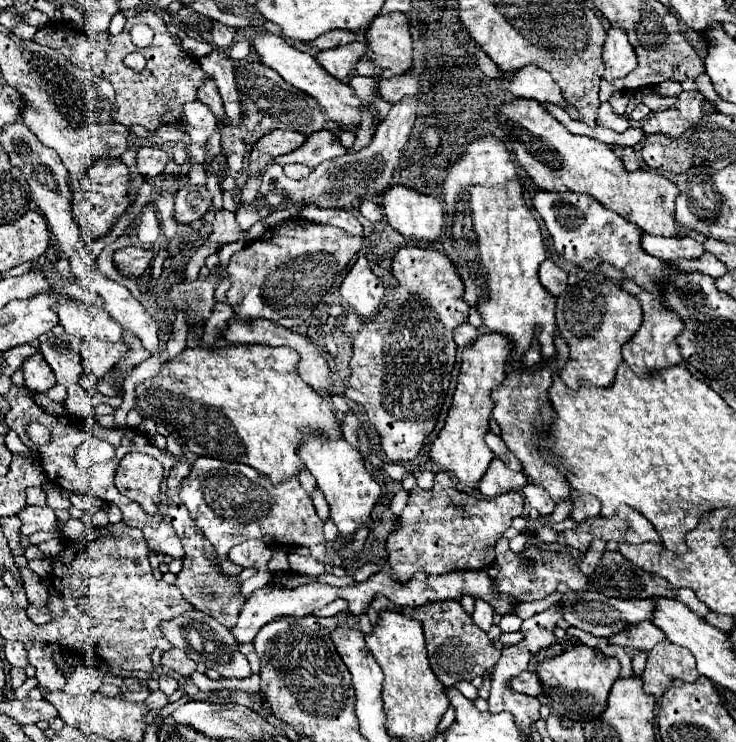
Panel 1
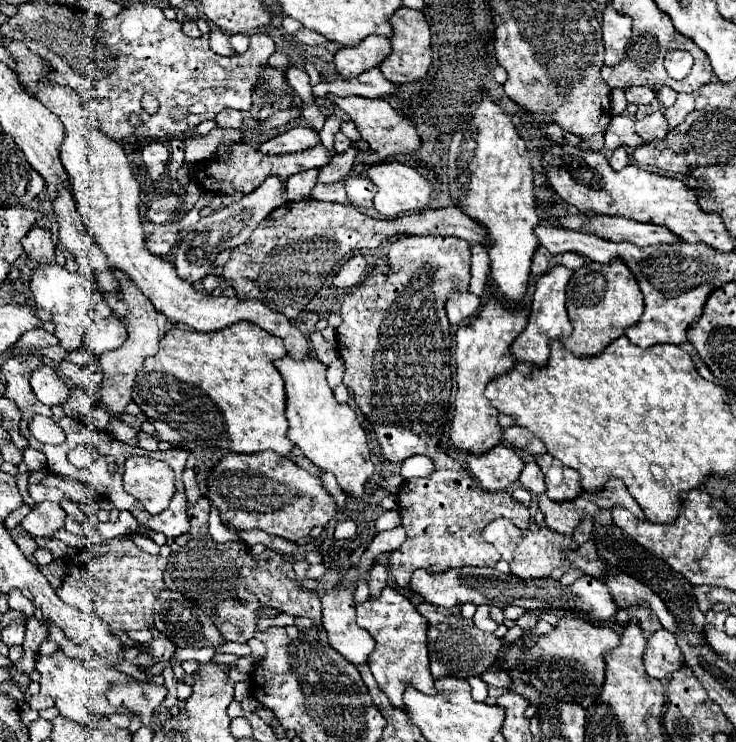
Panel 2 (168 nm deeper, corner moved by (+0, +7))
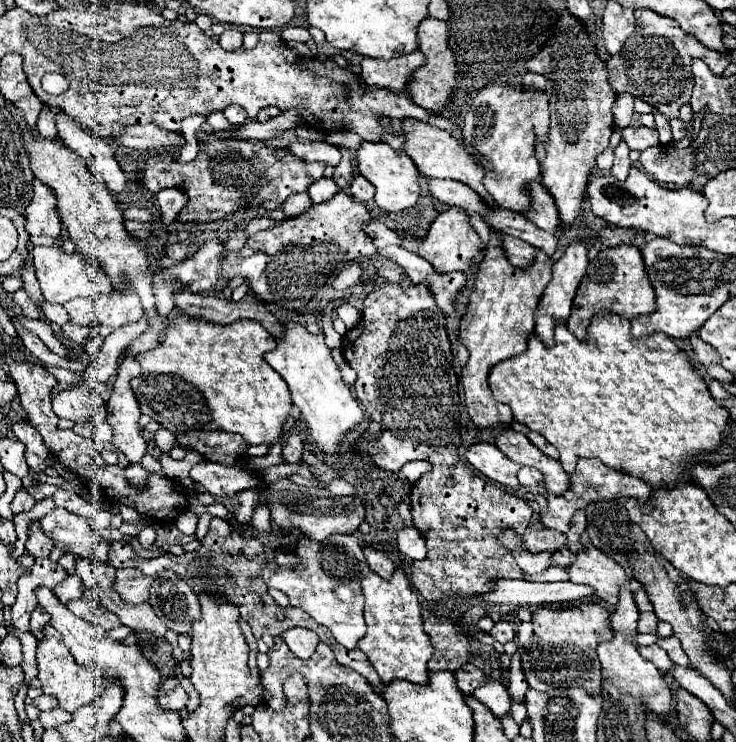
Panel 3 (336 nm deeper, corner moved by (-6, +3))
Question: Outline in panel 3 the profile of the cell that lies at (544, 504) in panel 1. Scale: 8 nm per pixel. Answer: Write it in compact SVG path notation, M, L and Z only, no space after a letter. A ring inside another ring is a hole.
M521 467L521 471L517 473L517 479L521 485L529 487L529 485L537 485L543 481L543 475L537 471L537 469L531 469L531 467Z

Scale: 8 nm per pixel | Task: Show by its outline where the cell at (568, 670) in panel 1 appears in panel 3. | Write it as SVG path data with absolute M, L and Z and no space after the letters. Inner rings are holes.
M581 603L577 607L537 607L533 609L533 637L529 647L525 647L521 655L523 673L527 683L537 691L549 691L549 689L565 689L565 687L585 687L587 691L601 691L601 663L597 659L595 647L599 641L611 639L609 623L609 611L601 603Z

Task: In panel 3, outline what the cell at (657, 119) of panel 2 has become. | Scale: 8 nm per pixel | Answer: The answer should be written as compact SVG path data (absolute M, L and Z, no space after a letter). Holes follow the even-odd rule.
M625 127L621 131L623 135L623 141L627 143L629 149L637 149L637 151L643 151L647 147L655 147L659 143L657 139L657 131L655 129L647 129L647 127Z

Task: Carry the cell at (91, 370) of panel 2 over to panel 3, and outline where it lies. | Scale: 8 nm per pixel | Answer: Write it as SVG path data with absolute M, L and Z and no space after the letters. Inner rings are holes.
M47 367L49 369L49 373L59 381L59 385L61 387L65 387L65 385L73 385L71 381L75 381L77 379L77 375L79 373L73 373L73 371L67 371L67 369L59 369L59 367Z

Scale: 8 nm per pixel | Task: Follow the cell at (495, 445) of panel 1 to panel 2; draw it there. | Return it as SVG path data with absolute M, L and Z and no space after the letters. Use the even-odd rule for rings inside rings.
M519 425L501 429L501 435L503 435L503 443L509 445L511 449L515 449L515 453L519 453L521 459L531 459L535 455L547 453L541 439L537 439L533 433L529 433L527 429L523 429Z

